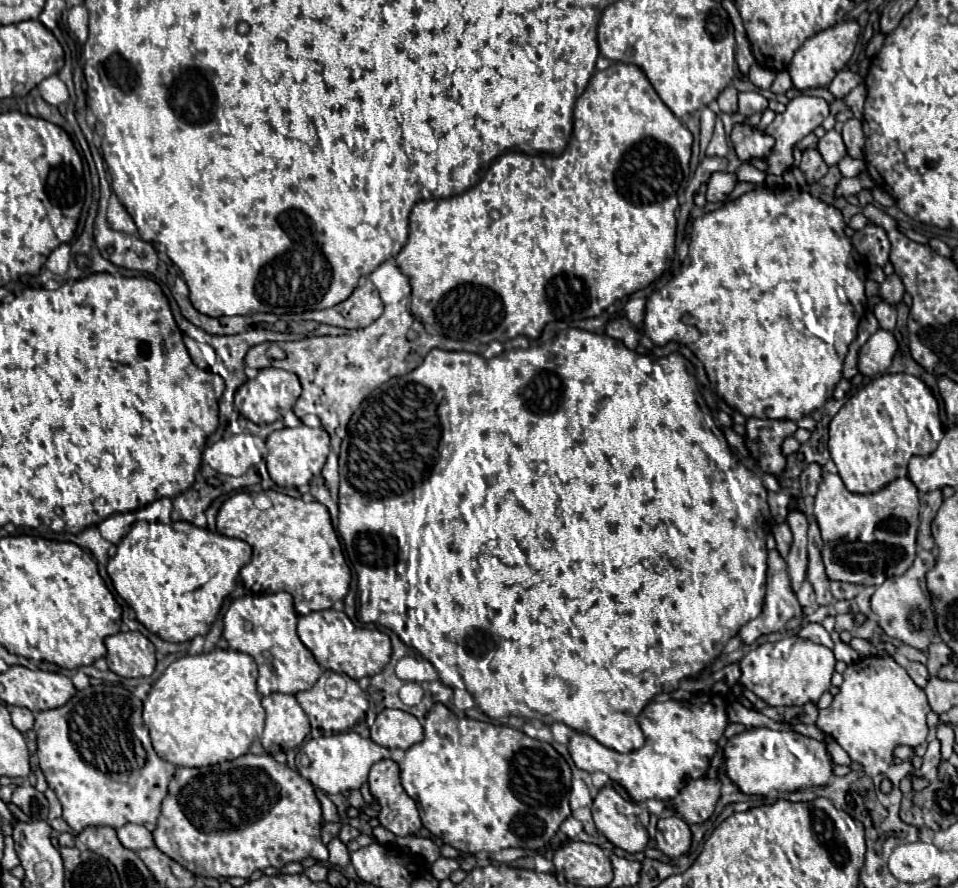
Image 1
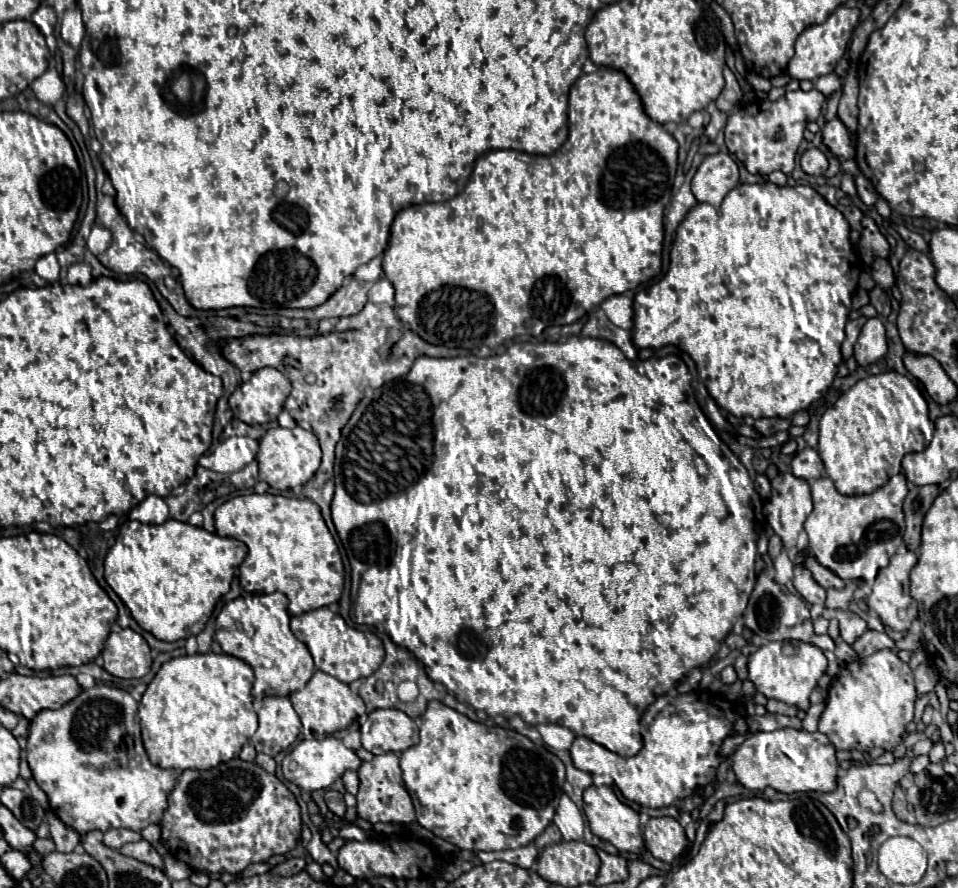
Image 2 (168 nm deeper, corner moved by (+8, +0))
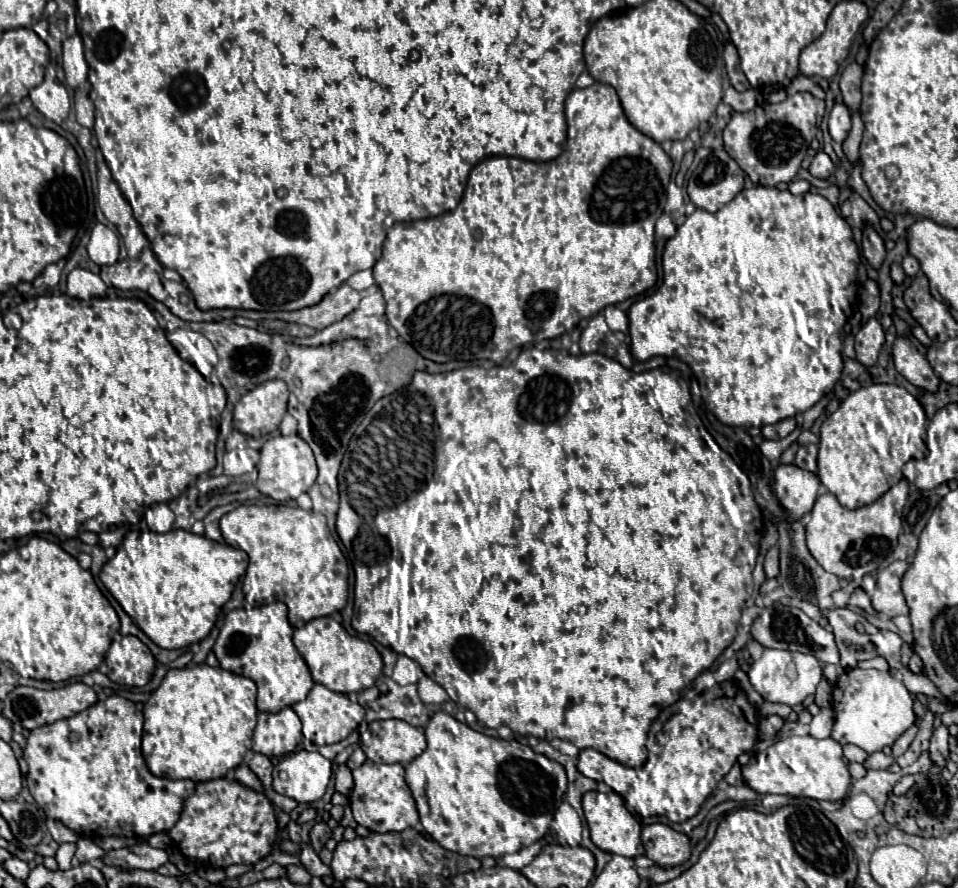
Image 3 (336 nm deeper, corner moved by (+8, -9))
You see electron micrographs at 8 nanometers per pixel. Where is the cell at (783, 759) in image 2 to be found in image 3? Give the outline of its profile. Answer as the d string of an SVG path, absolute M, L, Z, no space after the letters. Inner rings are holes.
M784 737L772 743L768 749L758 751L750 757L748 765L742 767L742 777L750 789L760 795L780 793L792 797L810 797L816 801L840 803L846 799L850 789L848 761L842 755L842 745L834 739L806 737Z

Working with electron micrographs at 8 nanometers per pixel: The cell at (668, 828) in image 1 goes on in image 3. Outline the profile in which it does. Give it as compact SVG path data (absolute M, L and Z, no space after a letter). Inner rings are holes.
M646 825L642 829L642 843L646 849L646 857L650 857L656 865L670 869L690 859L690 841L688 835L674 831L670 825Z

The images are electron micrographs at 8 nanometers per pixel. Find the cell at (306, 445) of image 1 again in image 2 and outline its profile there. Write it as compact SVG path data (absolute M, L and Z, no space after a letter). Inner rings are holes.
M296 426L292 430L288 428L272 428L268 430L262 438L260 438L260 450L256 454L258 466L260 466L260 480L268 482L272 488L276 490L288 490L288 488L296 488L296 486L304 486L318 470L320 466L320 446L318 446L318 438Z

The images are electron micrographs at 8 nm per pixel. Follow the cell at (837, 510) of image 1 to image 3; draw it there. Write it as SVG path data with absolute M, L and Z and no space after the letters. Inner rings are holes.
M902 479L890 487L878 501L854 511L842 507L832 493L820 495L806 523L806 541L812 557L828 571L846 581L860 581L864 575L876 573L880 563L898 545L902 531L902 509L908 499L908 481Z

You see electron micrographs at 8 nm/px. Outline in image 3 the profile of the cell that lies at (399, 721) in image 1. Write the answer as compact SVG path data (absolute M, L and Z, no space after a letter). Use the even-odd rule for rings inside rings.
M400 719L372 721L360 735L360 749L370 761L408 765L426 749L424 731Z

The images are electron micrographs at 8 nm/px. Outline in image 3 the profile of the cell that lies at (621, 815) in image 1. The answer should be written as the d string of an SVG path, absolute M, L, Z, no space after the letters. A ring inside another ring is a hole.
M588 791L582 799L582 807L584 807L586 823L590 827L590 837L596 847L600 847L602 851L608 851L612 855L622 855L622 857L630 857L630 859L644 855L644 847L640 841L640 823L626 809L624 799L618 793Z

